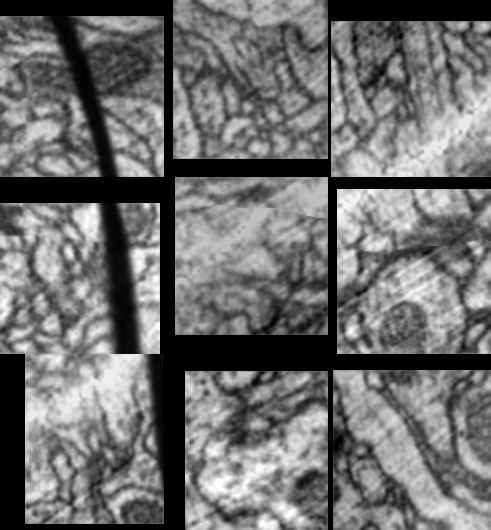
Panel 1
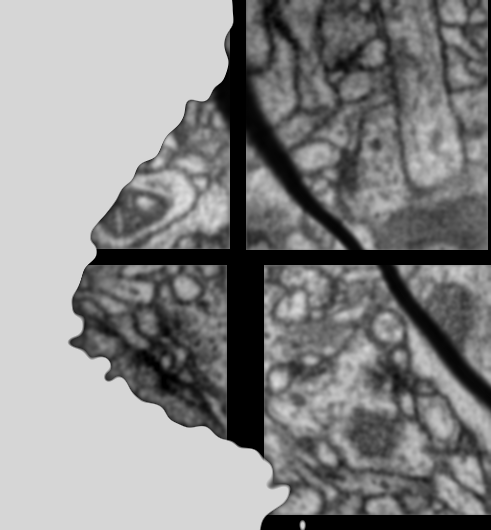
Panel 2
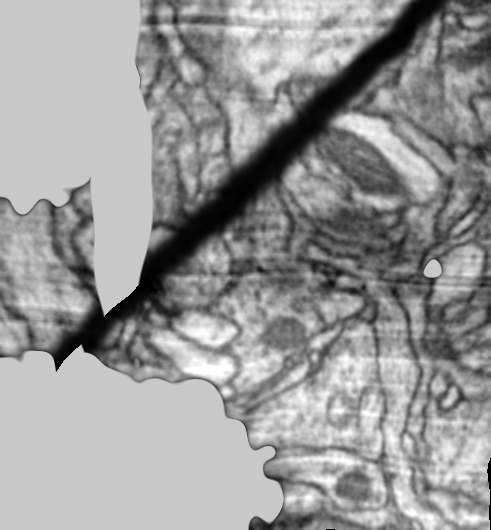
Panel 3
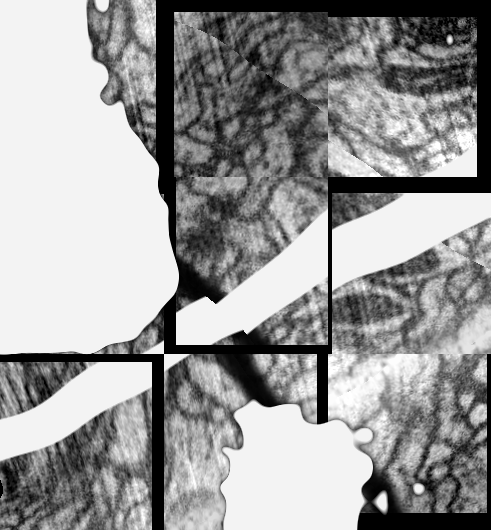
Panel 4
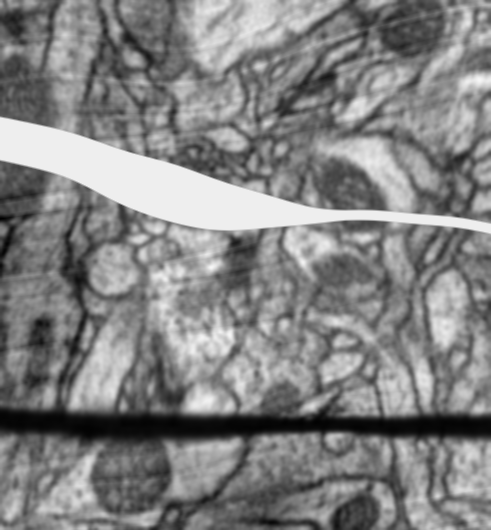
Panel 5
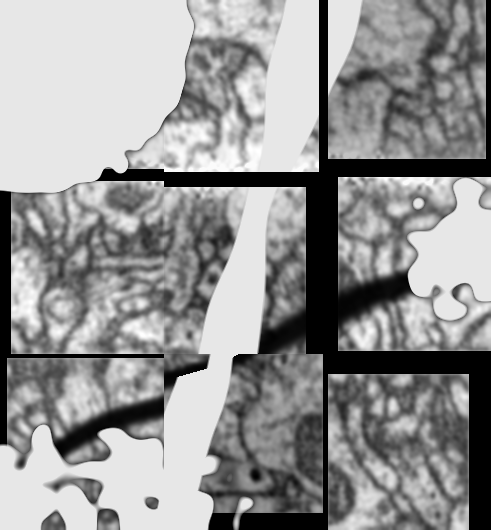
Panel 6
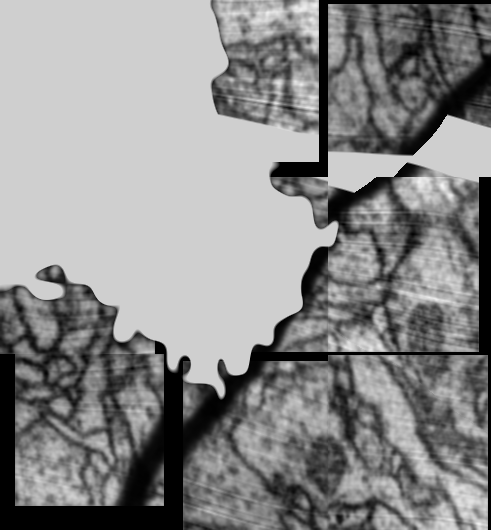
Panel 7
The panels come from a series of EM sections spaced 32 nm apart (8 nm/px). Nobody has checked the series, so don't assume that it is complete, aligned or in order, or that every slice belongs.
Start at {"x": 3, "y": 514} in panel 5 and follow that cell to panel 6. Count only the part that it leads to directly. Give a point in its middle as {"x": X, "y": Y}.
{"x": 418, "y": 485}

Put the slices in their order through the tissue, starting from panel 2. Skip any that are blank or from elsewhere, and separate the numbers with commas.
2, 1, 7, 4, 5, 3, 6

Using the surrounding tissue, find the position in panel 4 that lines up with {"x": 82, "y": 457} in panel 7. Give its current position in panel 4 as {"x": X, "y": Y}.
{"x": 459, "y": 469}

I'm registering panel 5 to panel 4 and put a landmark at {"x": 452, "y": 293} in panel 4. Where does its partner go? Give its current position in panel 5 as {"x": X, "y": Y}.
{"x": 410, "y": 258}

